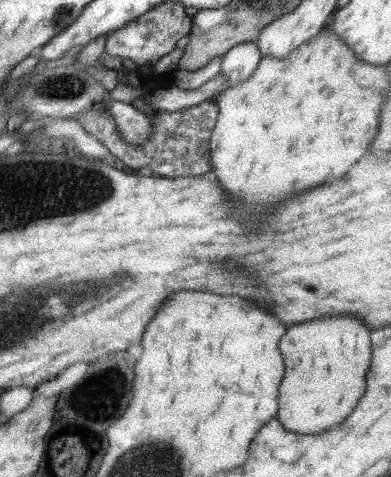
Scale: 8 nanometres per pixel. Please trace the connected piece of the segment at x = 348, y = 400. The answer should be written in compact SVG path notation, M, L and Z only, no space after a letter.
M325 315L286 328L278 342L284 375L276 397L276 418L285 430L317 435L349 417L366 389L365 372L371 362L369 332L361 319L351 315Z

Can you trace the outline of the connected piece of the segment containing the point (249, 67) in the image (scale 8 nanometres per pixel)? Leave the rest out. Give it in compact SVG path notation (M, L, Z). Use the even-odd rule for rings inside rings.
M256 40L235 44L222 56L220 72L225 76L225 89L245 82L262 58Z

